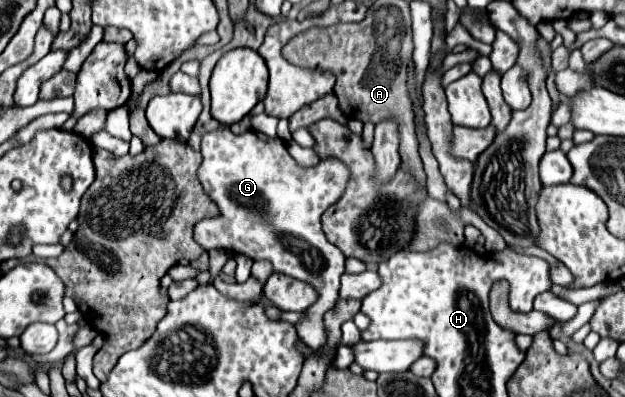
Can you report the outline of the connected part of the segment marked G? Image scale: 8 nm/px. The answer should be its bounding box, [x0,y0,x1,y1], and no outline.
[193,127,349,349]

